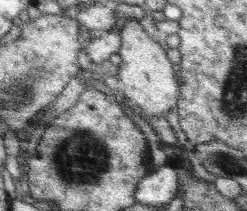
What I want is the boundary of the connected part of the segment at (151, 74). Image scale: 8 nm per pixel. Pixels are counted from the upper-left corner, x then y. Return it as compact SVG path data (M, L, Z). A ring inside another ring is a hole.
M131 19L124 24L120 35L122 35L122 46L119 52L122 62L118 68L118 82L120 91L124 96L142 108L144 118L150 116L168 116L173 108L178 108L178 82L172 68L172 62L166 58L166 52L146 34L150 29L144 22Z

